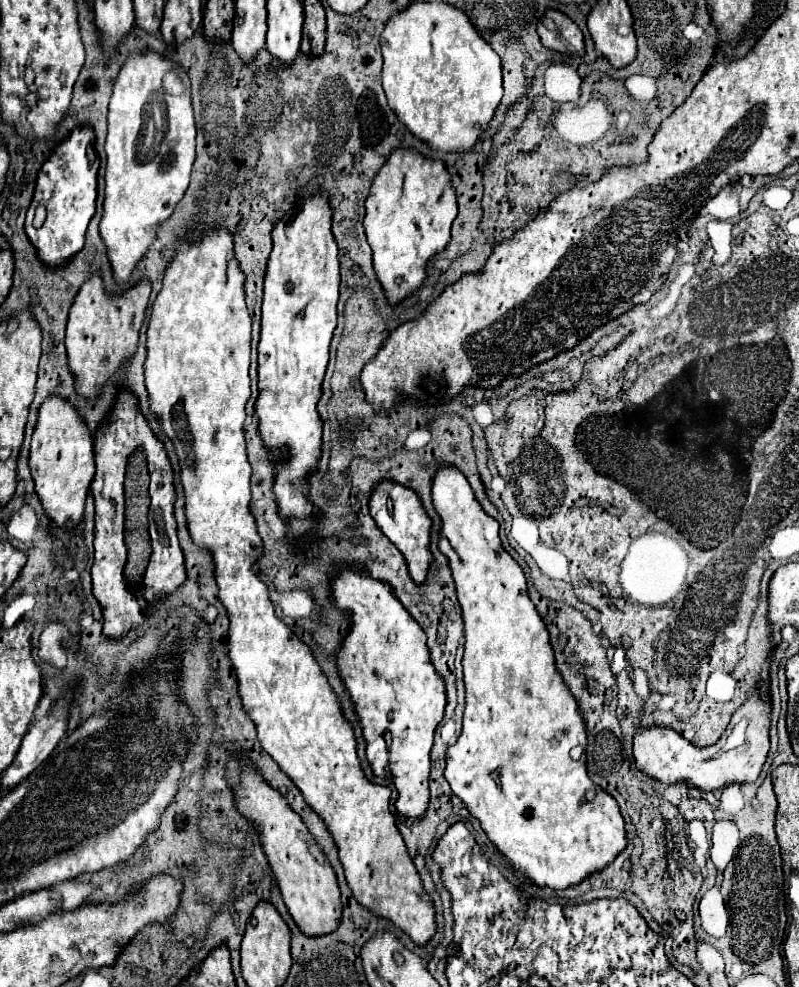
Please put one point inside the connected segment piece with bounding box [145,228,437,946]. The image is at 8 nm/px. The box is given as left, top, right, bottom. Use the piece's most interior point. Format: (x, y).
(198, 351)

